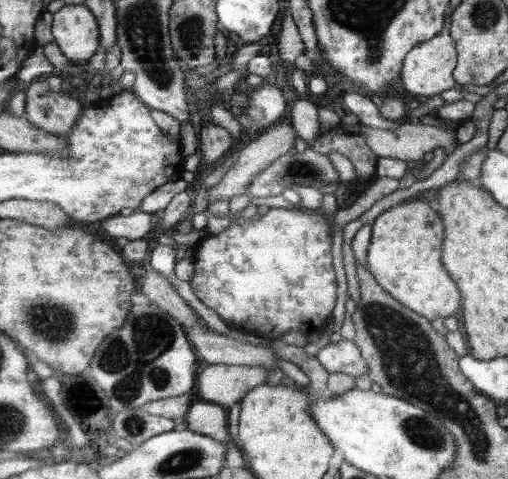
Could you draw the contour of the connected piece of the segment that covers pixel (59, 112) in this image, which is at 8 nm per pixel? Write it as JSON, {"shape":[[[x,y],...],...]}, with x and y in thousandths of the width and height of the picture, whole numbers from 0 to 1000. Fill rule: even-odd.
{"shape":[[[65,167],[45,177],[57,257],[89,278],[130,286],[159,238],[165,217],[128,194],[104,194],[91,167]]]}

